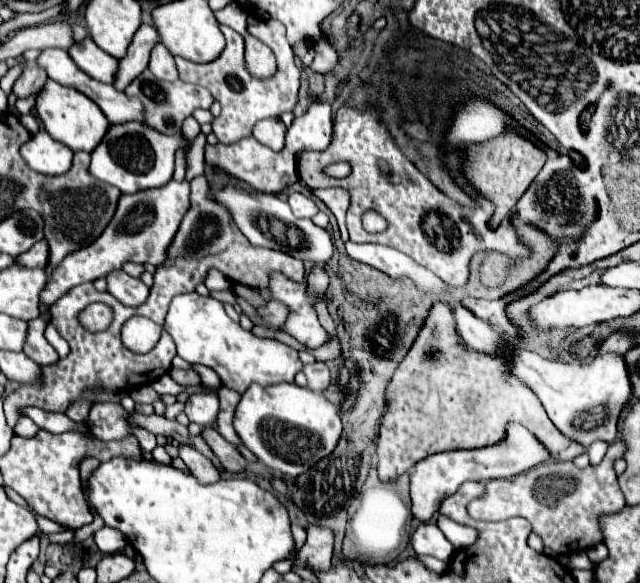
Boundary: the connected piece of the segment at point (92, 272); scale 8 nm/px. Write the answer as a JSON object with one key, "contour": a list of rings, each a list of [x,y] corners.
{"contour":[[[173,179],[161,189],[139,191],[135,195],[121,195],[117,211],[105,231],[87,247],[69,253],[57,267],[53,267],[53,275],[45,289],[39,293],[39,303],[49,309],[55,305],[65,293],[69,293],[75,285],[89,283],[101,277],[107,277],[111,271],[123,267],[123,263],[151,263],[155,267],[167,261],[167,249],[181,225],[183,215],[189,209],[189,183],[175,183]]]}

